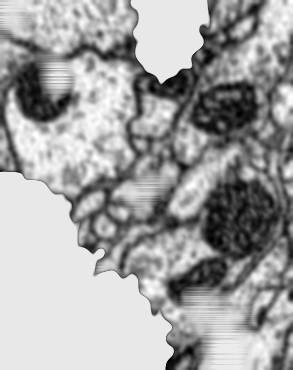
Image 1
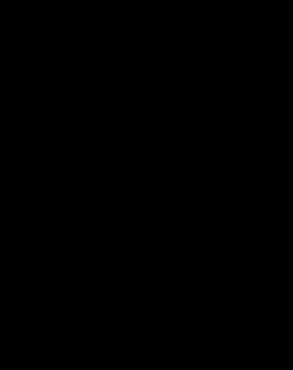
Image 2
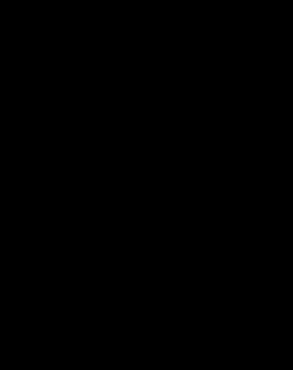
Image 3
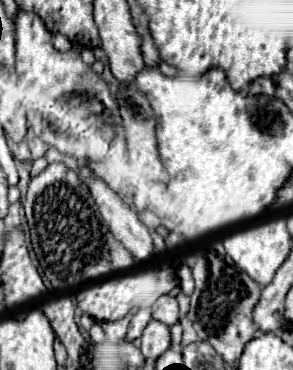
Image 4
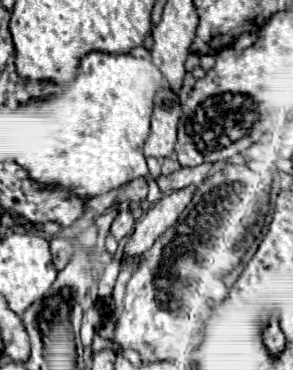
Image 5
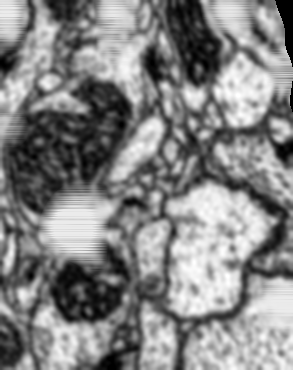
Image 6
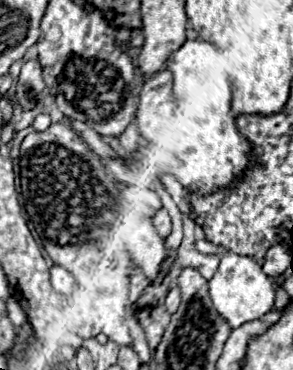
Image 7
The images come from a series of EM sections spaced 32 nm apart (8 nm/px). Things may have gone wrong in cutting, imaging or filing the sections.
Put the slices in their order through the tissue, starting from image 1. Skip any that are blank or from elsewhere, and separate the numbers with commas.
1, 4, 5, 6, 7

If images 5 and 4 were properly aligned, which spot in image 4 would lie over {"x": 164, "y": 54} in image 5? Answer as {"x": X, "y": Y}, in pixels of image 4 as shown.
{"x": 130, "y": 56}

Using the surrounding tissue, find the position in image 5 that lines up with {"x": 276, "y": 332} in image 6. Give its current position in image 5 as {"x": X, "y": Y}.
{"x": 48, "y": 28}

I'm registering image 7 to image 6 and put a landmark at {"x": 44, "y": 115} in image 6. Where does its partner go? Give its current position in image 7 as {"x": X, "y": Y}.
{"x": 60, "y": 239}

